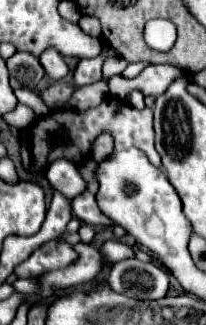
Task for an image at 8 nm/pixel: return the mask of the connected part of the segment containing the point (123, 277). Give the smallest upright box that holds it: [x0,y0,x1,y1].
[108,260,168,300]

